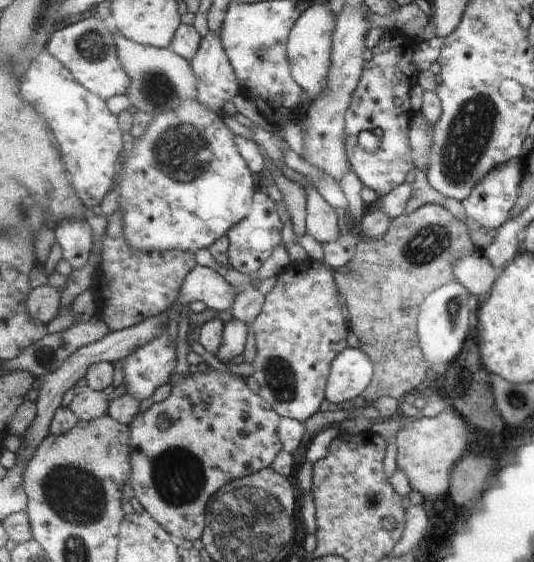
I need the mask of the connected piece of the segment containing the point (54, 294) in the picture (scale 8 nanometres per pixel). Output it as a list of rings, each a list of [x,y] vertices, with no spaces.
[[[49,284],[33,288],[29,294],[29,315],[39,323],[49,325],[62,313],[60,291]]]

